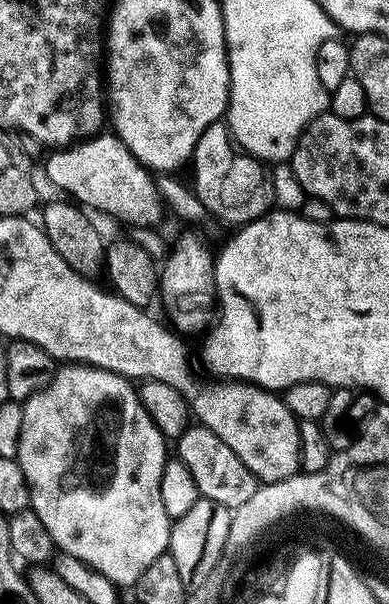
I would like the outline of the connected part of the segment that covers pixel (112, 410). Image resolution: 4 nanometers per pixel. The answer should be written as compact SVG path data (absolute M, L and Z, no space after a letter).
M67 364L56 371L53 382L49 382L45 390L22 401L22 405L25 422L21 430L21 446L17 459L21 470L25 470L25 478L31 487L30 511L35 512L37 518L41 518L41 522L45 522L45 530L49 530L56 549L60 553L67 553L79 559L93 570L99 571L116 586L135 585L141 578L141 574L145 574L147 567L162 552L168 551L173 523L173 517L165 514L165 505L161 502L161 474L169 459L168 441L145 410L145 406L139 401L136 385L128 377L118 376L116 372L110 372L104 368L91 368L87 364Z

